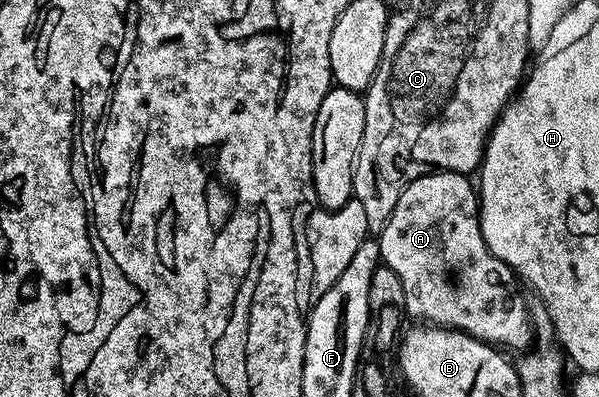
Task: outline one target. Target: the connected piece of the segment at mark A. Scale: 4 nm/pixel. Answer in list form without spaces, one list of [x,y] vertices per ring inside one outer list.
[[[433,169],[406,184],[391,210],[390,219],[379,232],[381,263],[395,269],[395,277],[403,281],[403,311],[408,318],[410,315],[413,321],[424,321],[435,327],[462,331],[484,343],[506,343],[511,350],[521,353],[535,339],[531,311],[528,306],[525,308],[525,299],[521,296],[522,288],[514,271],[495,258],[483,241],[479,195],[474,184],[472,187],[469,182],[470,176]]]

